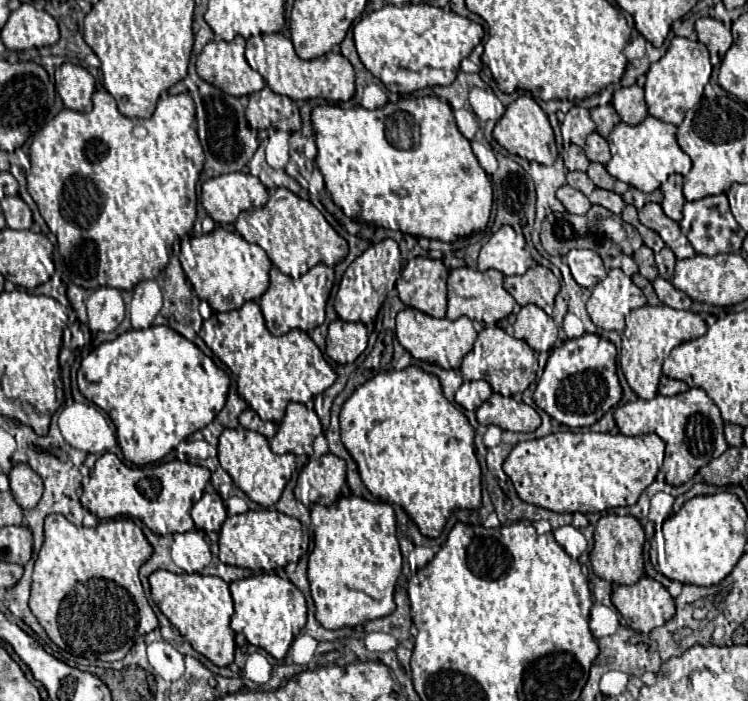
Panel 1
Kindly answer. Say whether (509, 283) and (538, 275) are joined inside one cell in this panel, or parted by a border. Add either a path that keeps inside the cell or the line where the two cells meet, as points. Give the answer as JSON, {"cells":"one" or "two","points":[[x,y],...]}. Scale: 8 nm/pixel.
{"cells":"one","points":[[523,280]]}

